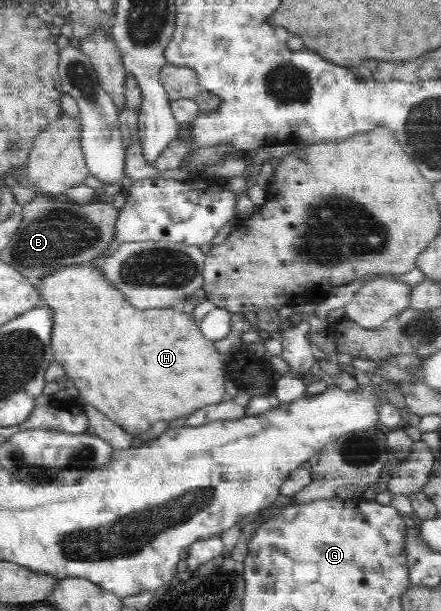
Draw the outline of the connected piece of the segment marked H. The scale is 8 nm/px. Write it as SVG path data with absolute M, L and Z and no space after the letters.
M89 264L65 266L65 268L57 269L55 273L49 274L48 277L34 281L33 286L40 292L40 305L48 306L49 309L53 311L51 341L53 360L61 363L61 366L66 370L66 378L73 380L75 387L79 389L79 397L82 398L86 404L90 404L99 412L102 412L111 422L119 425L125 432L139 436L141 433L146 432L147 428L149 428L153 422L187 417L204 406L217 404L218 402L226 400L226 382L223 377L224 364L223 359L221 359L221 353L217 351L214 341L205 338L205 335L198 326L198 322L191 314L185 314L180 307L138 310L126 301L123 293L115 290L114 287L106 281L100 269L89 266Z

